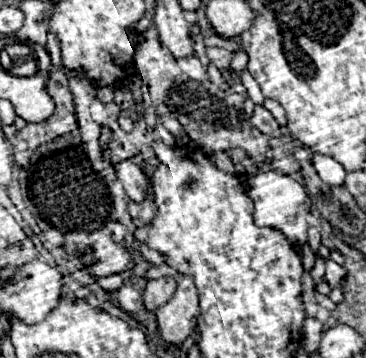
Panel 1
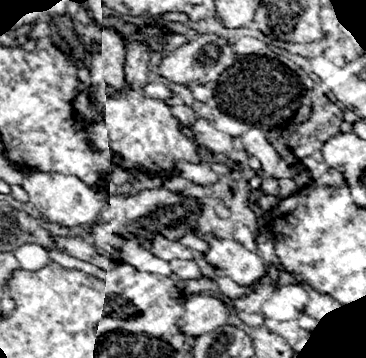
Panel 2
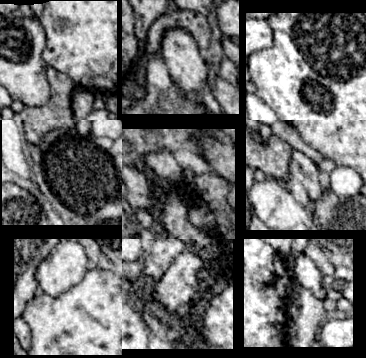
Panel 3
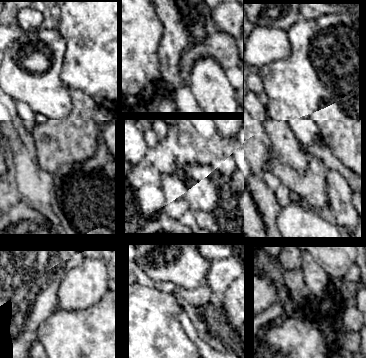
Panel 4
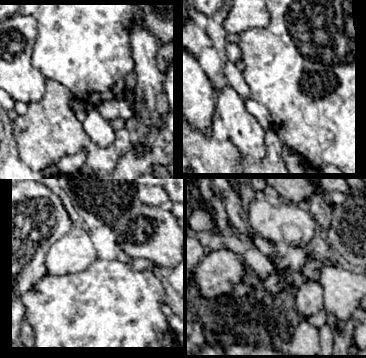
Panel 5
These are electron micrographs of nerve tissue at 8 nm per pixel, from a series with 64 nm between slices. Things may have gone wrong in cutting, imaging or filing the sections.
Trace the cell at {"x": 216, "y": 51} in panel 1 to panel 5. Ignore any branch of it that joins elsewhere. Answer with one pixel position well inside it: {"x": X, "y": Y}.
{"x": 235, "y": 76}

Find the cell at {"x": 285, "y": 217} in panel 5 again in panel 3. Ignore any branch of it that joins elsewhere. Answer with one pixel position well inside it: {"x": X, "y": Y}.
{"x": 291, "y": 223}

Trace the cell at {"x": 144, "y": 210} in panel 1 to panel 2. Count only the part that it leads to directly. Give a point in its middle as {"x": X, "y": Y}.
{"x": 184, "y": 116}

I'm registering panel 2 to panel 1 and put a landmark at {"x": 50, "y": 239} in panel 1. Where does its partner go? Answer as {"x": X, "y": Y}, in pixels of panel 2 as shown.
{"x": 259, "y": 42}

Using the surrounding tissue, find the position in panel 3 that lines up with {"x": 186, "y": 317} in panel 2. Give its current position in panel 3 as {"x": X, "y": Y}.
{"x": 256, "y": 45}

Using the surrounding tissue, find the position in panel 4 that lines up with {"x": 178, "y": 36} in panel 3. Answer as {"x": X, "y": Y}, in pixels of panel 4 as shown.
{"x": 203, "y": 54}

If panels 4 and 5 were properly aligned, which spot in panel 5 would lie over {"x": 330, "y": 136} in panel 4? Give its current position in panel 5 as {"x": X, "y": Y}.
{"x": 283, "y": 119}

